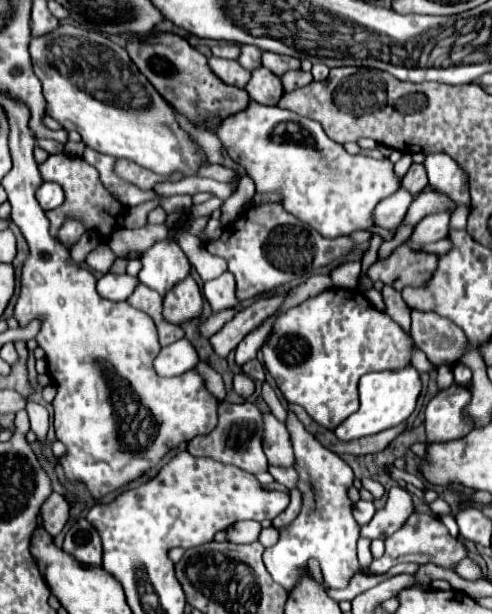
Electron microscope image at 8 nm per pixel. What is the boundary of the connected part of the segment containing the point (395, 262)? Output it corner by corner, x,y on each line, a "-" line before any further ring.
405,243
393,249
385,259
375,261
365,275
371,281
383,281
385,285
395,287
401,291
411,283
423,283
427,275
435,269
437,255
429,253
415,253

